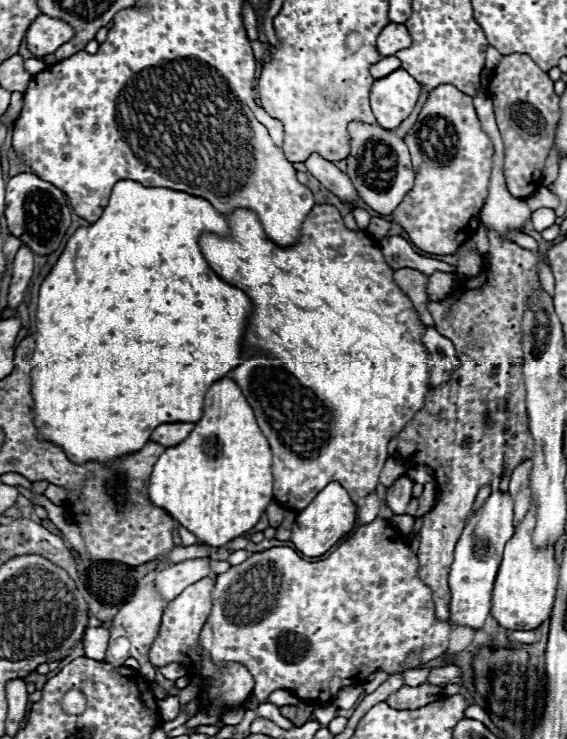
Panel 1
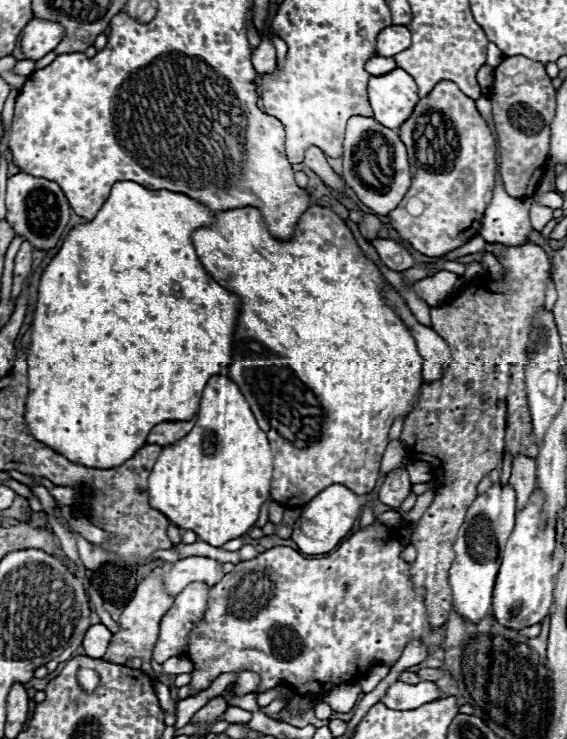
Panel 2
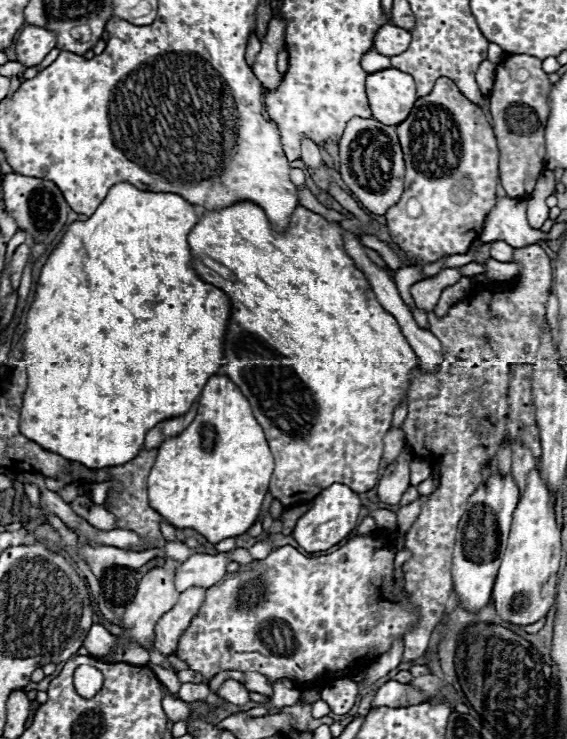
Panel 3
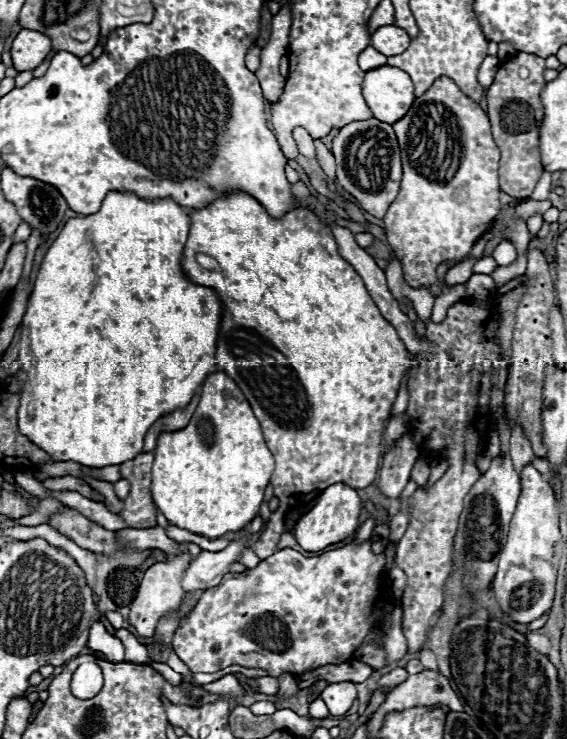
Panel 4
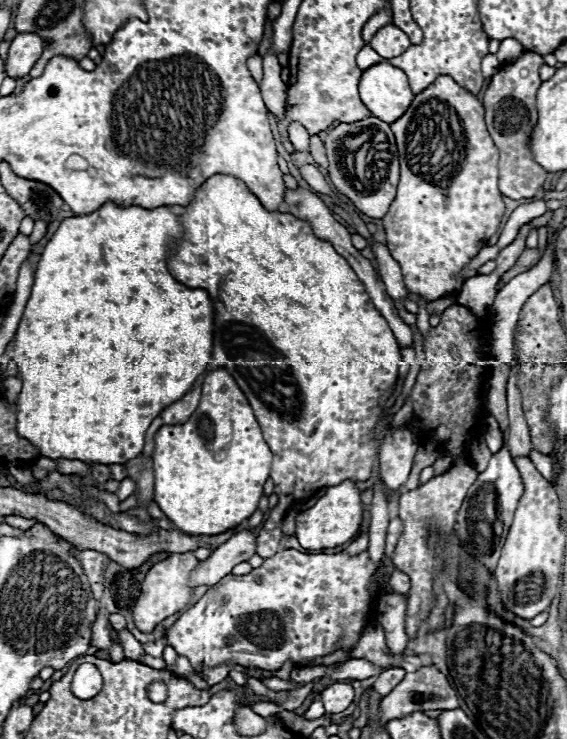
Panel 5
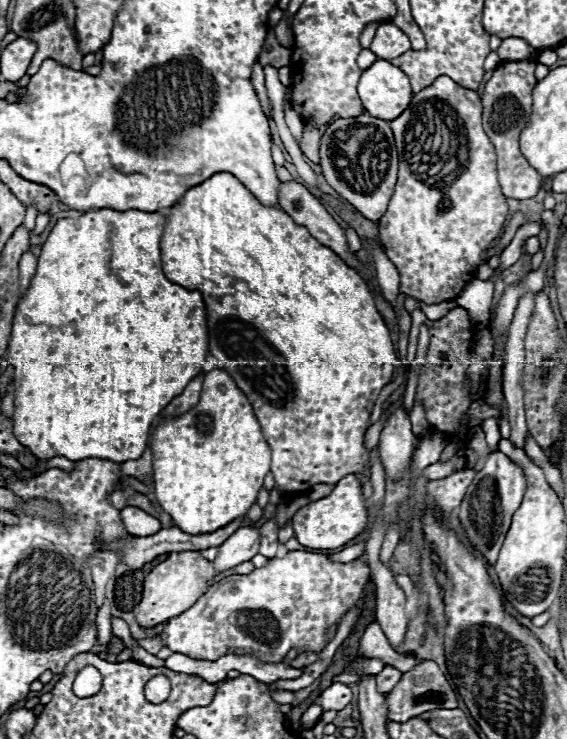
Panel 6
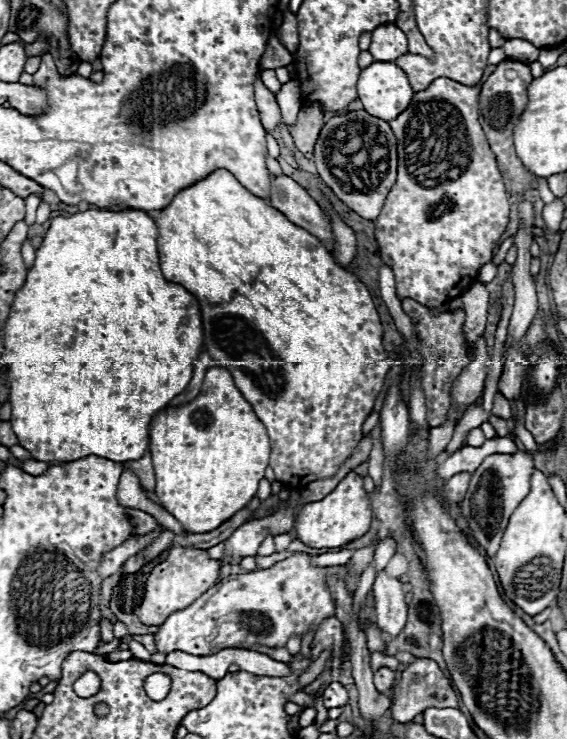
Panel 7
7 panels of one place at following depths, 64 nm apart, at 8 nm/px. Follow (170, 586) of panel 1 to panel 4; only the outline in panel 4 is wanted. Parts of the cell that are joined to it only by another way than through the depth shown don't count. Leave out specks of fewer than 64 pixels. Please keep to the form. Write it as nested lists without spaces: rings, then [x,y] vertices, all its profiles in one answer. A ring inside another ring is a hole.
[[[230,542],[230,546],[220,552],[204,550],[200,556],[196,556],[190,562],[188,570],[184,572],[182,588],[186,592],[192,592],[192,590],[206,590],[218,586],[224,574],[230,572],[230,564],[238,562],[242,550],[246,550],[244,542]]]

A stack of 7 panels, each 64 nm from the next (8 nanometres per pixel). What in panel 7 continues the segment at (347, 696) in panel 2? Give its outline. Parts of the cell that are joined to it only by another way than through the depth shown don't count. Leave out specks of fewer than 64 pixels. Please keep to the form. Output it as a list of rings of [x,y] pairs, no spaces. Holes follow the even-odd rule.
[[[332,682],[324,694],[322,694],[322,700],[324,700],[324,706],[326,708],[340,708],[340,706],[346,706],[348,704],[348,692],[342,684],[338,682]]]

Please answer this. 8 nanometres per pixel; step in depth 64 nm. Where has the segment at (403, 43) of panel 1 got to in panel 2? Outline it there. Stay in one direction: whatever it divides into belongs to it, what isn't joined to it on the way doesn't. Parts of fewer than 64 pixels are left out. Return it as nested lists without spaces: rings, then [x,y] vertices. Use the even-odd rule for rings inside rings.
[[[388,26],[378,34],[378,56],[394,56],[410,46],[410,32],[406,26]]]

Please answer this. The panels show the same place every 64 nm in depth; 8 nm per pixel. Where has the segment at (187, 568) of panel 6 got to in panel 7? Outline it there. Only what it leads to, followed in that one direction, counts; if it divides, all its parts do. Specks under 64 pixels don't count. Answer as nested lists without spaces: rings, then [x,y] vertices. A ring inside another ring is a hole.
[[[174,546],[170,548],[168,558],[150,572],[144,586],[144,598],[140,606],[135,608],[134,614],[146,626],[160,626],[160,622],[164,622],[168,614],[182,610],[184,606],[190,606],[200,594],[204,594],[210,586],[214,586],[218,574],[220,574],[220,560],[208,558],[208,554],[198,548]]]

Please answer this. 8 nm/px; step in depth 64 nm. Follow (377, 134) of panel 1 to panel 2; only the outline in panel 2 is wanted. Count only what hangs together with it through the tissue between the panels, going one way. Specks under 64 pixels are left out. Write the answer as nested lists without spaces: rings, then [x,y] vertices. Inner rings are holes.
[[[352,116],[346,126],[346,138],[344,138],[344,180],[346,184],[356,192],[362,204],[372,208],[374,214],[386,216],[390,214],[404,194],[408,192],[408,186],[412,182],[410,176],[410,162],[404,142],[400,140],[396,130],[384,128],[372,118],[360,118]]]

